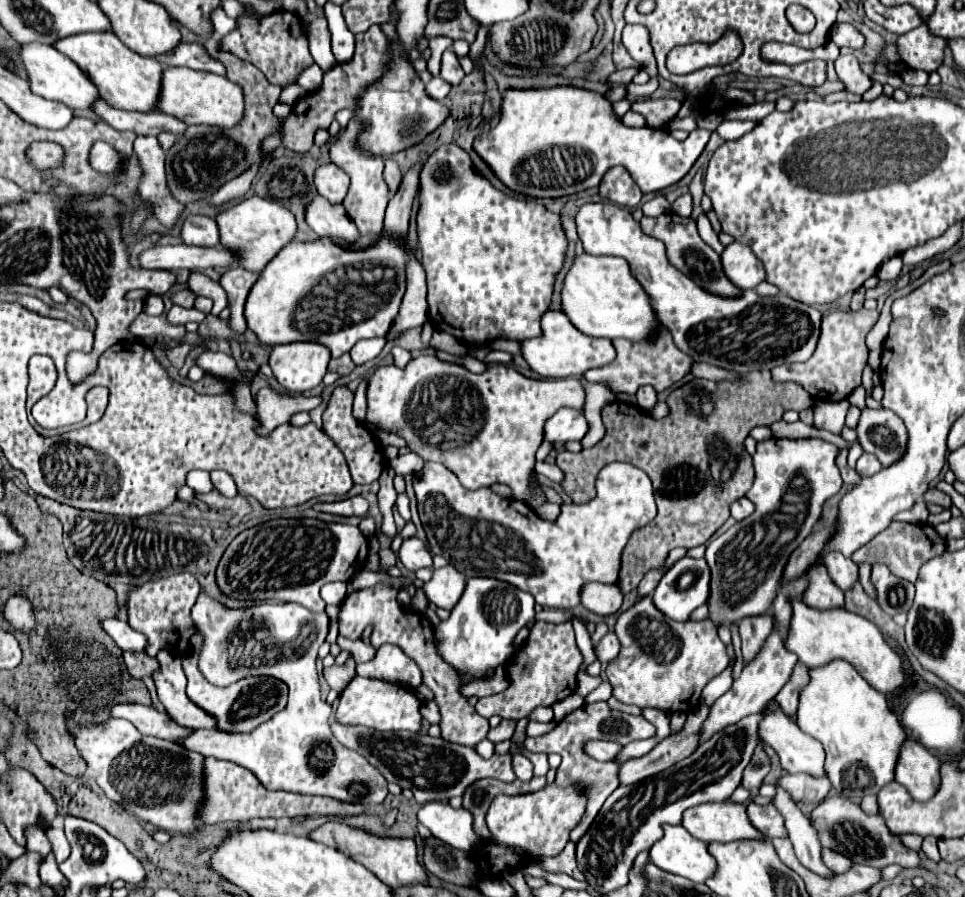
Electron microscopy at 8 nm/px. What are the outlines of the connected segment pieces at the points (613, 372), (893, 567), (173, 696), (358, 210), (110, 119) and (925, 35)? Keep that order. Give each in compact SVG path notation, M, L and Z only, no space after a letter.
M664 330L662 334L658 334L656 338L652 338L648 342L630 342L630 340L620 338L620 340L614 340L614 346L618 352L614 362L610 362L608 366L602 366L602 368L588 370L584 374L584 378L588 382L606 384L606 388L610 388L614 394L620 394L620 392L636 394L636 390L644 384L654 386L658 392L666 390L668 386L678 382L684 374L688 374L690 366L692 366L692 358L674 346L668 330Z
M892 522L882 534L878 534L866 546L856 550L852 560L856 564L862 564L862 562L882 564L884 562L890 568L890 572L896 574L898 578L916 582L920 566L926 560L930 560L934 556L940 556L944 552L946 552L946 542L940 538L940 534L936 534L934 526L930 526L930 524L912 524L912 522Z
M160 650L156 656L160 662L160 672L154 674L154 682L158 688L158 698L164 704L168 716L186 728L216 728L216 718L212 718L206 710L200 710L186 696L186 676L178 656L172 656L168 650Z
M350 120L348 122L348 128L346 132L332 140L330 144L330 158L336 166L340 166L344 172L348 172L352 184L350 184L350 190L348 190L348 196L344 198L344 208L348 212L348 216L354 220L354 224L358 226L358 230L362 230L362 234L374 234L378 236L380 230L382 230L382 222L384 222L384 210L386 210L386 204L390 200L390 194L388 194L388 186L382 178L382 170L384 170L384 162L376 156L362 156L360 154L360 148L356 144L356 134L360 132L360 124L356 120Z
M104 100L96 102L92 110L114 130L132 130L138 136L158 136L160 132L172 132L180 138L180 134L184 134L184 128L188 128L178 118L172 118L170 114L164 114L158 110L148 114L124 112L124 110L110 108Z
M920 26L908 34L902 34L896 46L904 64L908 64L910 68L934 72L942 64L948 44L944 38L930 34L926 26Z

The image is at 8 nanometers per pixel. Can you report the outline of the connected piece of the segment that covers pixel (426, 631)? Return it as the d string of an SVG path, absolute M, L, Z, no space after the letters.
M376 586L376 588L362 588L348 594L340 606L338 626L340 626L340 636L346 636L352 640L359 639L365 628L372 626L370 644L374 648L380 648L386 642L396 644L418 664L422 672L422 684L434 692L434 702L440 708L440 716L442 716L440 730L444 740L454 744L464 744L464 746L476 746L480 740L487 737L490 730L488 719L480 716L460 692L462 684L468 684L470 680L476 680L476 678L468 678L468 674L456 674L456 670L452 670L452 666L448 666L444 658L436 654L434 626L428 622L426 616L402 606L396 600L394 592L384 592Z

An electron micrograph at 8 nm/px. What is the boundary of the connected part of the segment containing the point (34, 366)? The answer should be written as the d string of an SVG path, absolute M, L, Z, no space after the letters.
M32 356L28 362L28 386L26 408L28 412L28 420L35 430L43 436L52 436L52 430L42 428L31 416L31 408L34 402L38 402L42 396L46 396L56 382L56 368L52 358L48 356Z

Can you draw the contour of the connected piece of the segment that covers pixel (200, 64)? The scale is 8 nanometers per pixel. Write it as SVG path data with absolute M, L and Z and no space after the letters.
M180 44L170 54L158 56L158 62L164 66L188 66L224 76L224 64L218 64L218 60L214 60L200 44Z

